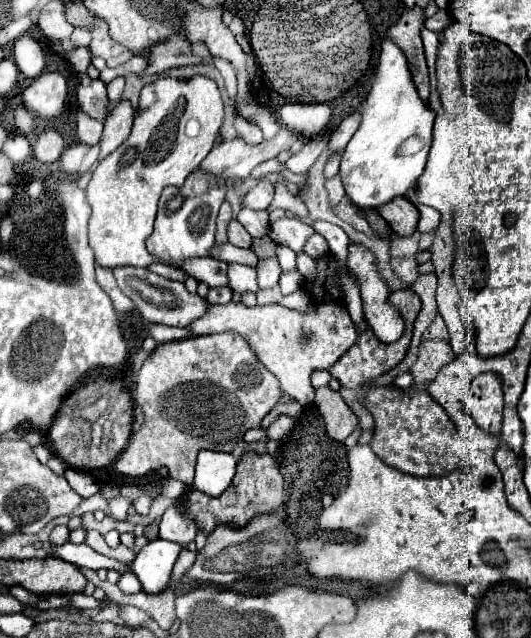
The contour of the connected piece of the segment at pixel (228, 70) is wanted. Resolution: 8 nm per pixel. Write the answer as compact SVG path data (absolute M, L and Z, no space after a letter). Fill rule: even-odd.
M213 56L213 64L219 68L219 72L223 74L223 78L225 78L225 88L229 90L229 96L233 98L233 102L235 102L235 96L237 96L237 72L235 72L235 68L227 62L227 60L223 60L223 58L215 58Z

